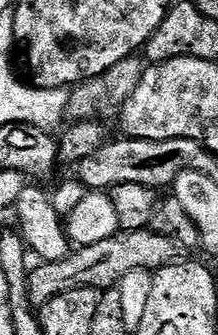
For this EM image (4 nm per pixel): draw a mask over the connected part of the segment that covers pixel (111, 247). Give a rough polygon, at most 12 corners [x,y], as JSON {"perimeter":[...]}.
{"perimeter":[[128,229],[32,268],[34,306],[175,264],[176,238]]}

